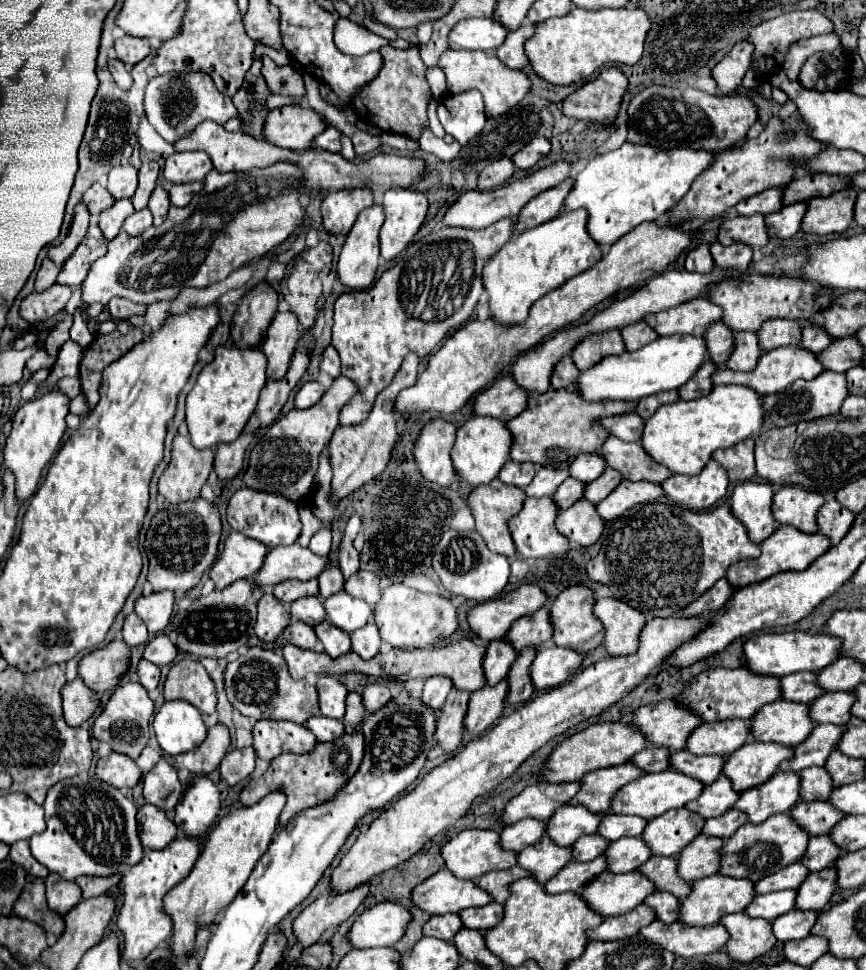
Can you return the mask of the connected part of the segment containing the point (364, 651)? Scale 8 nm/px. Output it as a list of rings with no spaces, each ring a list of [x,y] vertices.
[[[373,620],[363,628],[351,632],[351,650],[365,660],[373,658],[379,652],[379,644],[381,644],[381,638]]]

